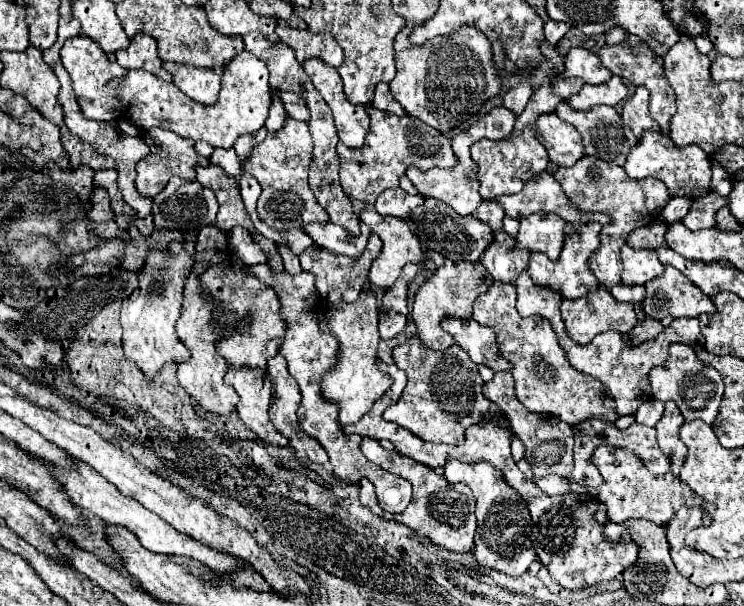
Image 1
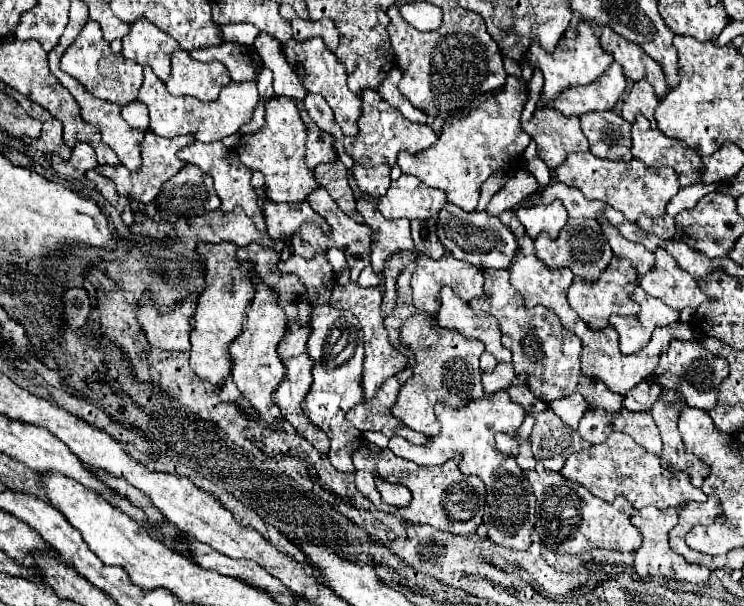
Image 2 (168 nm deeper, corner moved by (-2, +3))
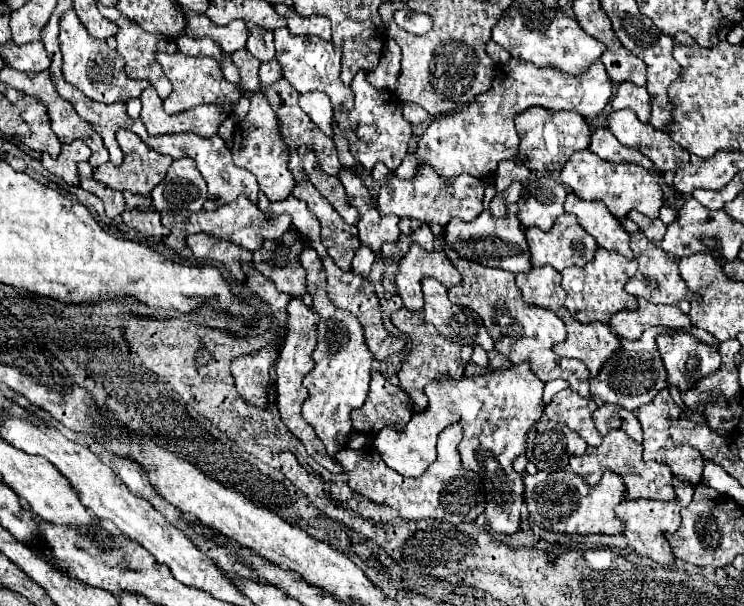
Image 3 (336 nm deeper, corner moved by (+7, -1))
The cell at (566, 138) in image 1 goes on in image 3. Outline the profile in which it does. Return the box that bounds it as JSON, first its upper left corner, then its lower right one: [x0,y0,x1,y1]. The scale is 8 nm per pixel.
[515,108,589,172]

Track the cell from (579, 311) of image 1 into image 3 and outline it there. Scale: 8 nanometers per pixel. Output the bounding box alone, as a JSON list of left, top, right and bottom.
[561,248,637,324]

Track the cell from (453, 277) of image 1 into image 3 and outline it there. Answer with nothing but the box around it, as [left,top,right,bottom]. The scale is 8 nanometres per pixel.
[395,244,461,310]

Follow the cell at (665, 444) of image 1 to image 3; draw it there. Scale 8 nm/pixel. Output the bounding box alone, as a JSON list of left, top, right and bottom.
[637,388,703,484]

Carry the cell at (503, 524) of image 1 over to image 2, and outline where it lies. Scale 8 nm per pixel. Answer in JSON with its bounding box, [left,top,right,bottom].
[388,390,536,552]

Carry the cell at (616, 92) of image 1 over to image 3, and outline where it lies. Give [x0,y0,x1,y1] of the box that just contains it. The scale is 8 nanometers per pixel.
[395,58,613,180]

